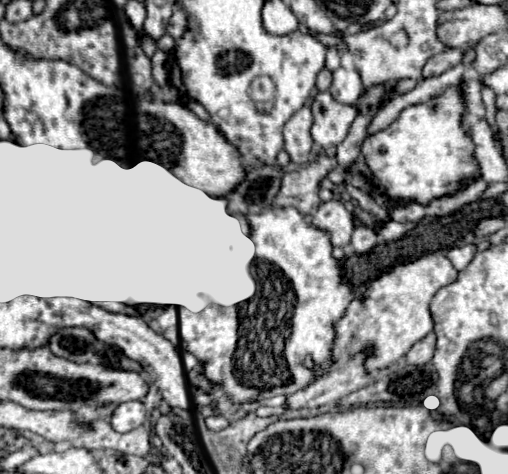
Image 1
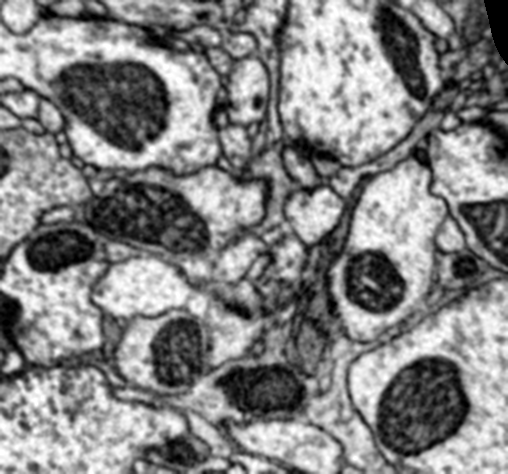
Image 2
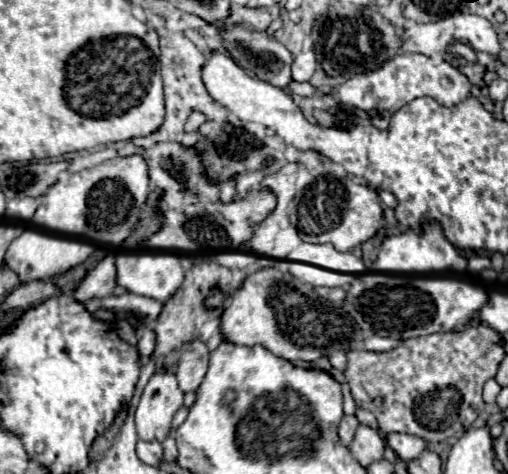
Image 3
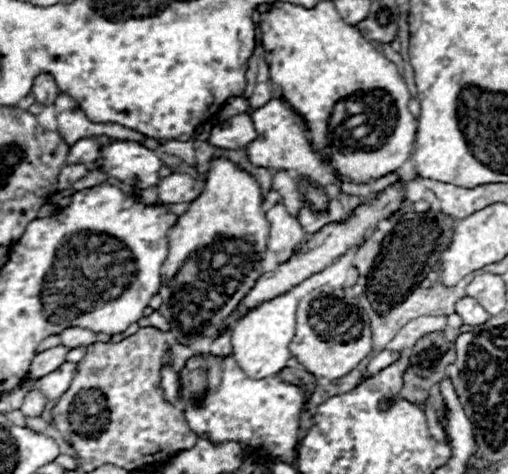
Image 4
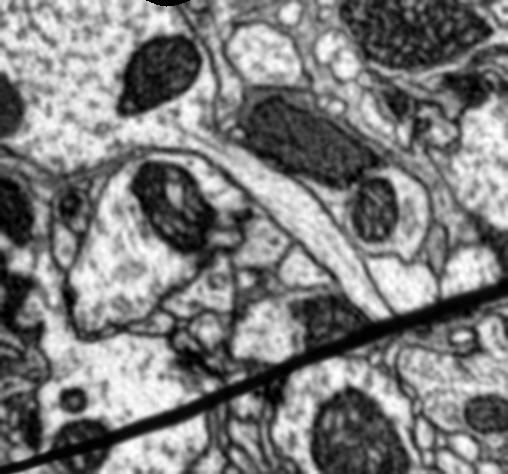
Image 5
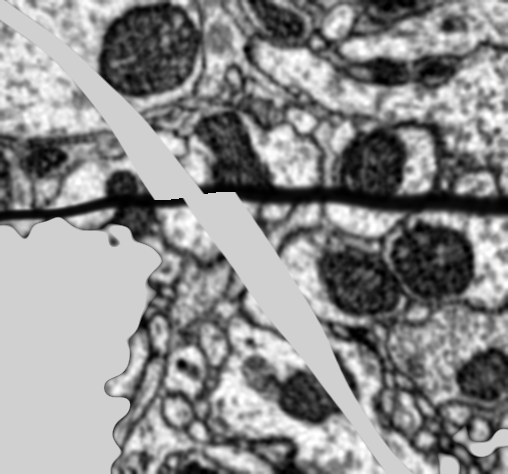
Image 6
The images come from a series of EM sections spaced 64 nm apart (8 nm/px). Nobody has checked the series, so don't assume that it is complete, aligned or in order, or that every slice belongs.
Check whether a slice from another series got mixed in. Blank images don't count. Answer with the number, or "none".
none

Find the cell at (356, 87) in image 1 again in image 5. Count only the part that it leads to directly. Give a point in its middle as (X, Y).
(238, 457)

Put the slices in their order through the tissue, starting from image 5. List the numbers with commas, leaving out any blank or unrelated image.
5, 4, 2, 3, 6, 1

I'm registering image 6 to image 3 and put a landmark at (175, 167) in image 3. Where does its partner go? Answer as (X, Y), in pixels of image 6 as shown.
(219, 134)

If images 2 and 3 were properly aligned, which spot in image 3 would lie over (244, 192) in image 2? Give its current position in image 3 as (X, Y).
(211, 311)

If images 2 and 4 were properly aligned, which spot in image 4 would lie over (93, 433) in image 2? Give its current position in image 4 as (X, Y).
(378, 430)

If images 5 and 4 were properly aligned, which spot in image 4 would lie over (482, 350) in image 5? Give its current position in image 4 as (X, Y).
(156, 417)

